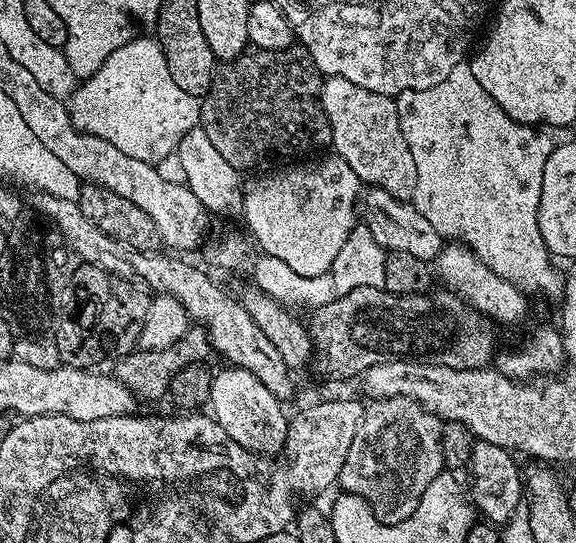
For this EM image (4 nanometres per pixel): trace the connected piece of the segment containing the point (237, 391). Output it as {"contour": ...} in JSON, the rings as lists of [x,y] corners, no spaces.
{"contour":[[[226,367],[223,373],[215,372],[213,379],[208,405],[209,408],[214,408],[212,416],[214,420],[220,423],[220,427],[224,427],[224,431],[228,431],[228,435],[232,435],[232,439],[236,439],[236,443],[240,443],[240,447],[249,449],[251,453],[259,455],[281,454],[286,444],[286,427],[288,424],[287,414],[282,414],[283,402],[278,401],[276,395],[272,395],[272,391],[268,391],[268,387],[264,387],[264,383],[260,383],[260,379],[256,379],[256,375],[243,369]]]}

